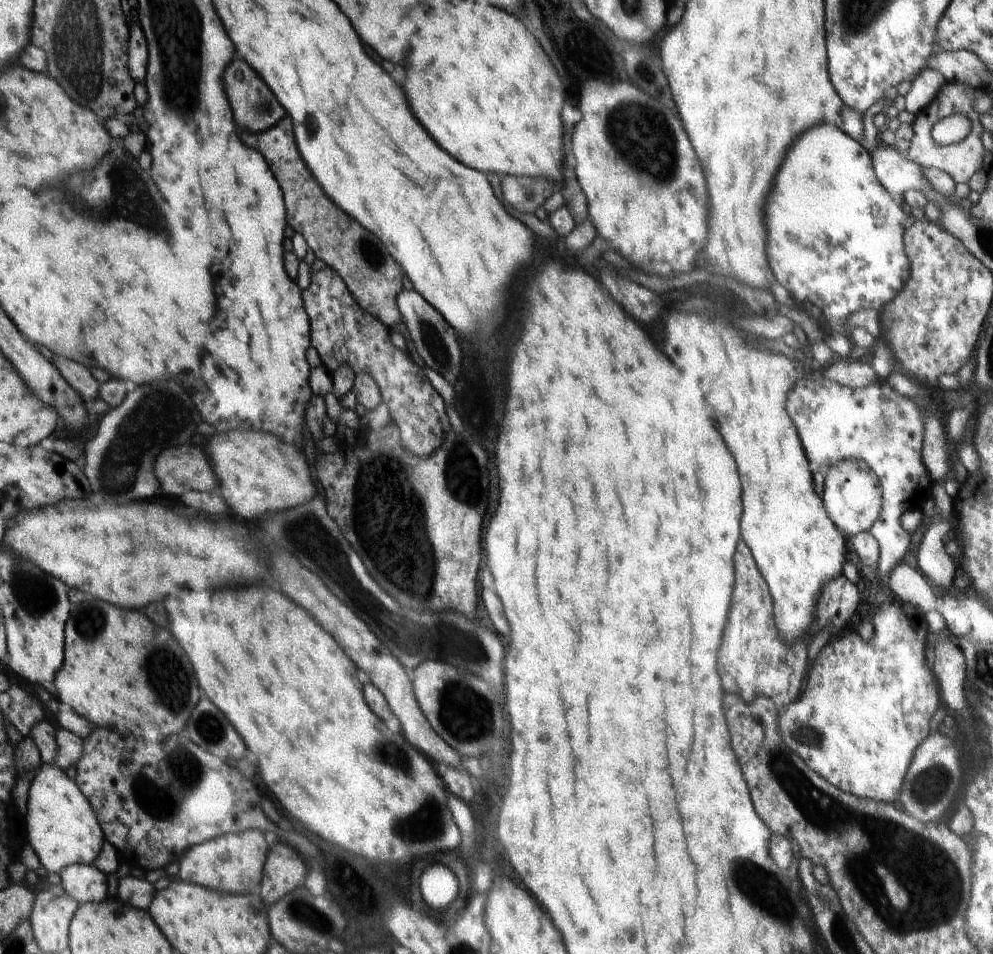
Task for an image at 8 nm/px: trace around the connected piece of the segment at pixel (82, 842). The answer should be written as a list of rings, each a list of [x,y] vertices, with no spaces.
[[[41,763],[29,786],[26,812],[27,842],[42,864],[43,873],[64,870],[71,864],[94,864],[105,834],[88,798],[56,764]]]

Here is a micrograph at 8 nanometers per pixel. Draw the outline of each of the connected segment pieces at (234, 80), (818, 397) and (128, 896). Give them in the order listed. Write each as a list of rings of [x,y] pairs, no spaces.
[[[234,58],[234,64],[230,64],[230,68],[226,66],[222,84],[224,84],[224,92],[230,102],[236,126],[242,126],[250,132],[264,132],[284,116],[284,108],[280,106],[276,96],[268,90],[268,86],[260,80],[260,76],[242,58]]]
[[[819,373],[812,380],[806,380],[800,375],[798,382],[792,386],[792,390],[786,396],[785,407],[797,428],[813,473],[822,472],[826,475],[830,466],[850,458],[862,460],[870,471],[878,476],[882,490],[882,510],[869,531],[878,542],[878,574],[889,580],[892,570],[901,562],[910,560],[916,548],[914,546],[916,538],[902,528],[900,518],[904,512],[922,507],[922,504],[930,499],[930,489],[935,485],[923,461],[924,426],[922,424],[924,420],[922,416],[928,410],[936,413],[936,406],[930,406],[924,398],[912,400],[912,397],[899,394],[886,380],[878,380],[870,386],[853,389],[839,382],[832,382]]]
[[[133,877],[121,878],[114,882],[114,894],[126,904],[134,908],[147,910],[152,902],[156,889],[154,885],[146,880]]]

